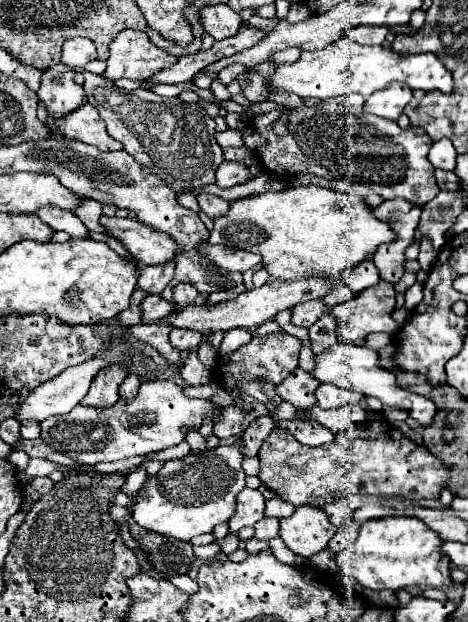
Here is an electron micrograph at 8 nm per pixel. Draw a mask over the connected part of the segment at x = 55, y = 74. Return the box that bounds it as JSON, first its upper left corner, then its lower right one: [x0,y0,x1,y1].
[38,62,86,134]

